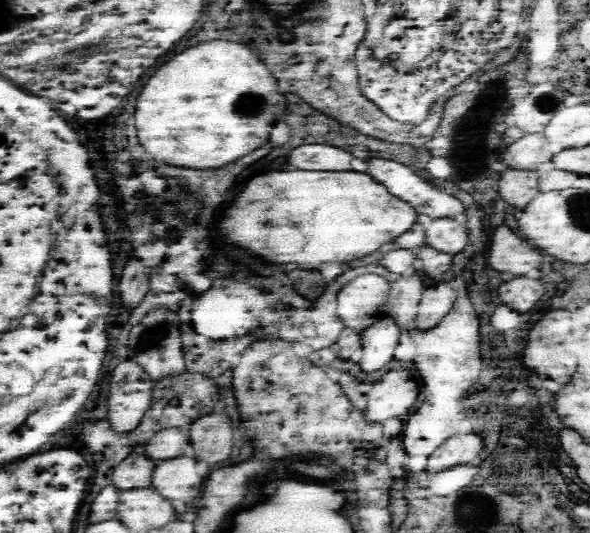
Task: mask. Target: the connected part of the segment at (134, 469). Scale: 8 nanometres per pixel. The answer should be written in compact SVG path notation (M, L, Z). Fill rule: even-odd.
M130 453L118 467L114 467L112 481L120 491L144 489L152 485L156 461L146 453Z

